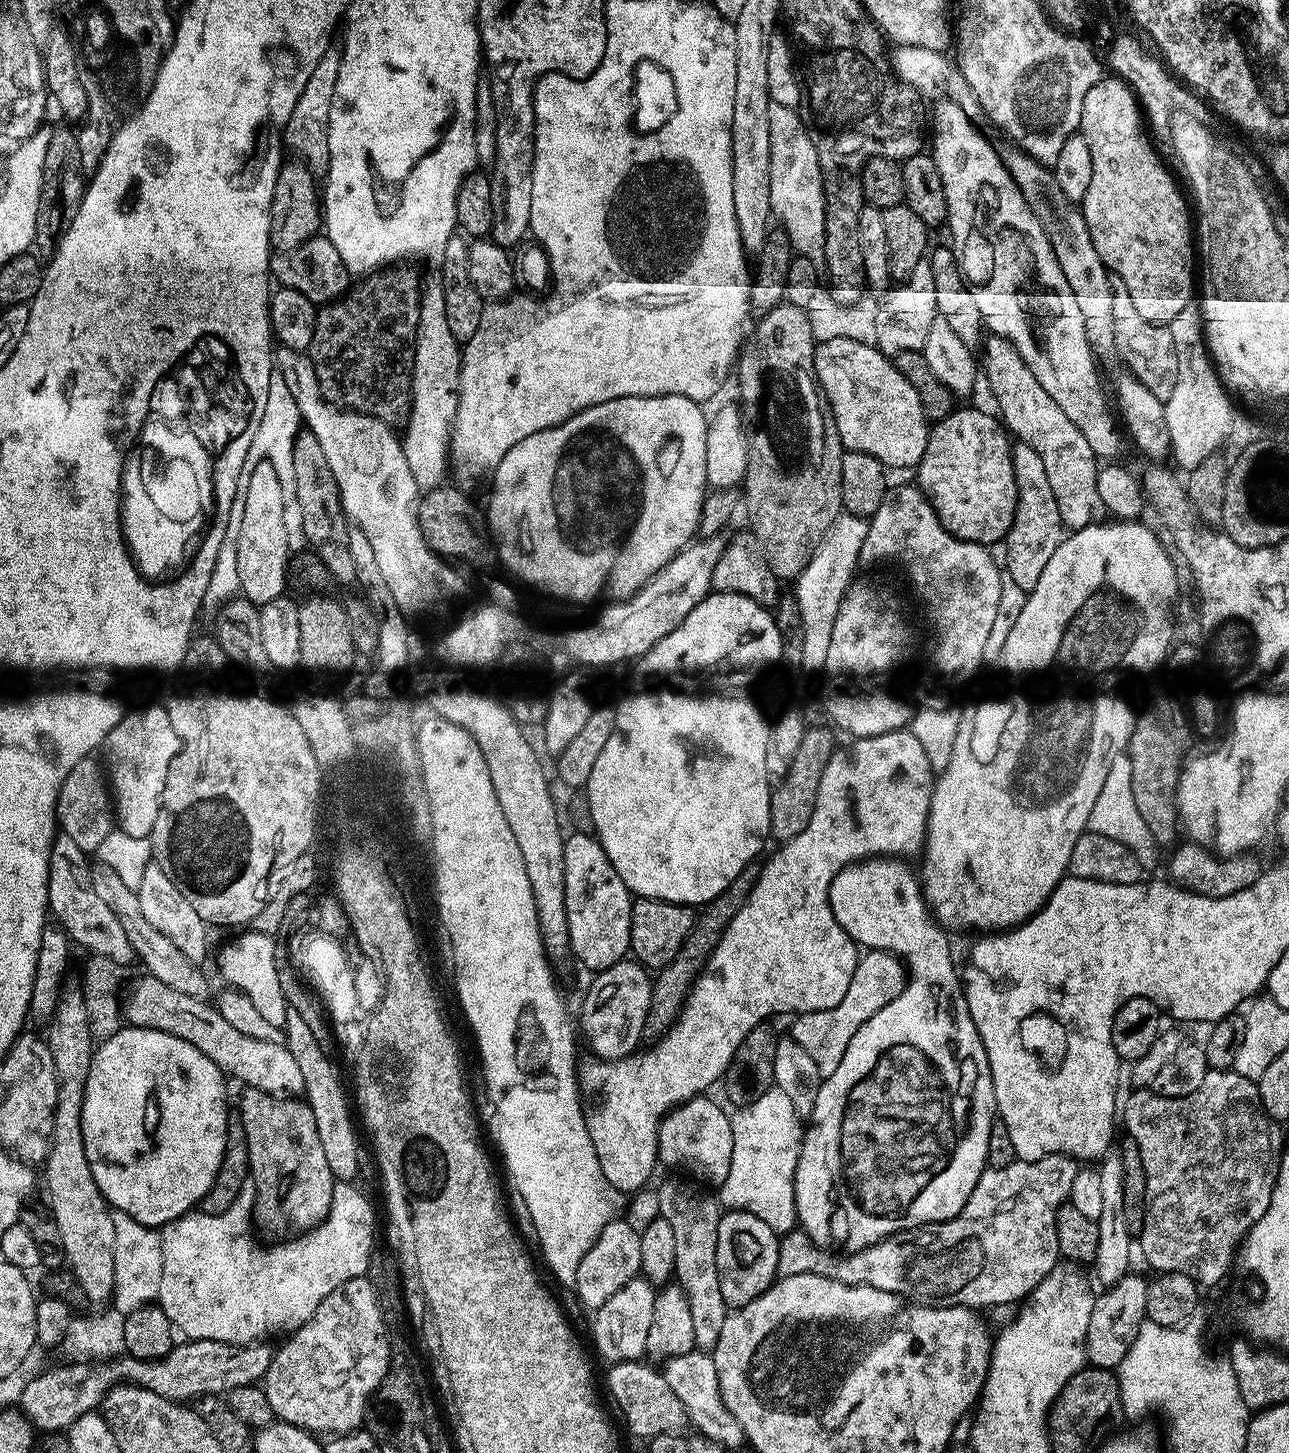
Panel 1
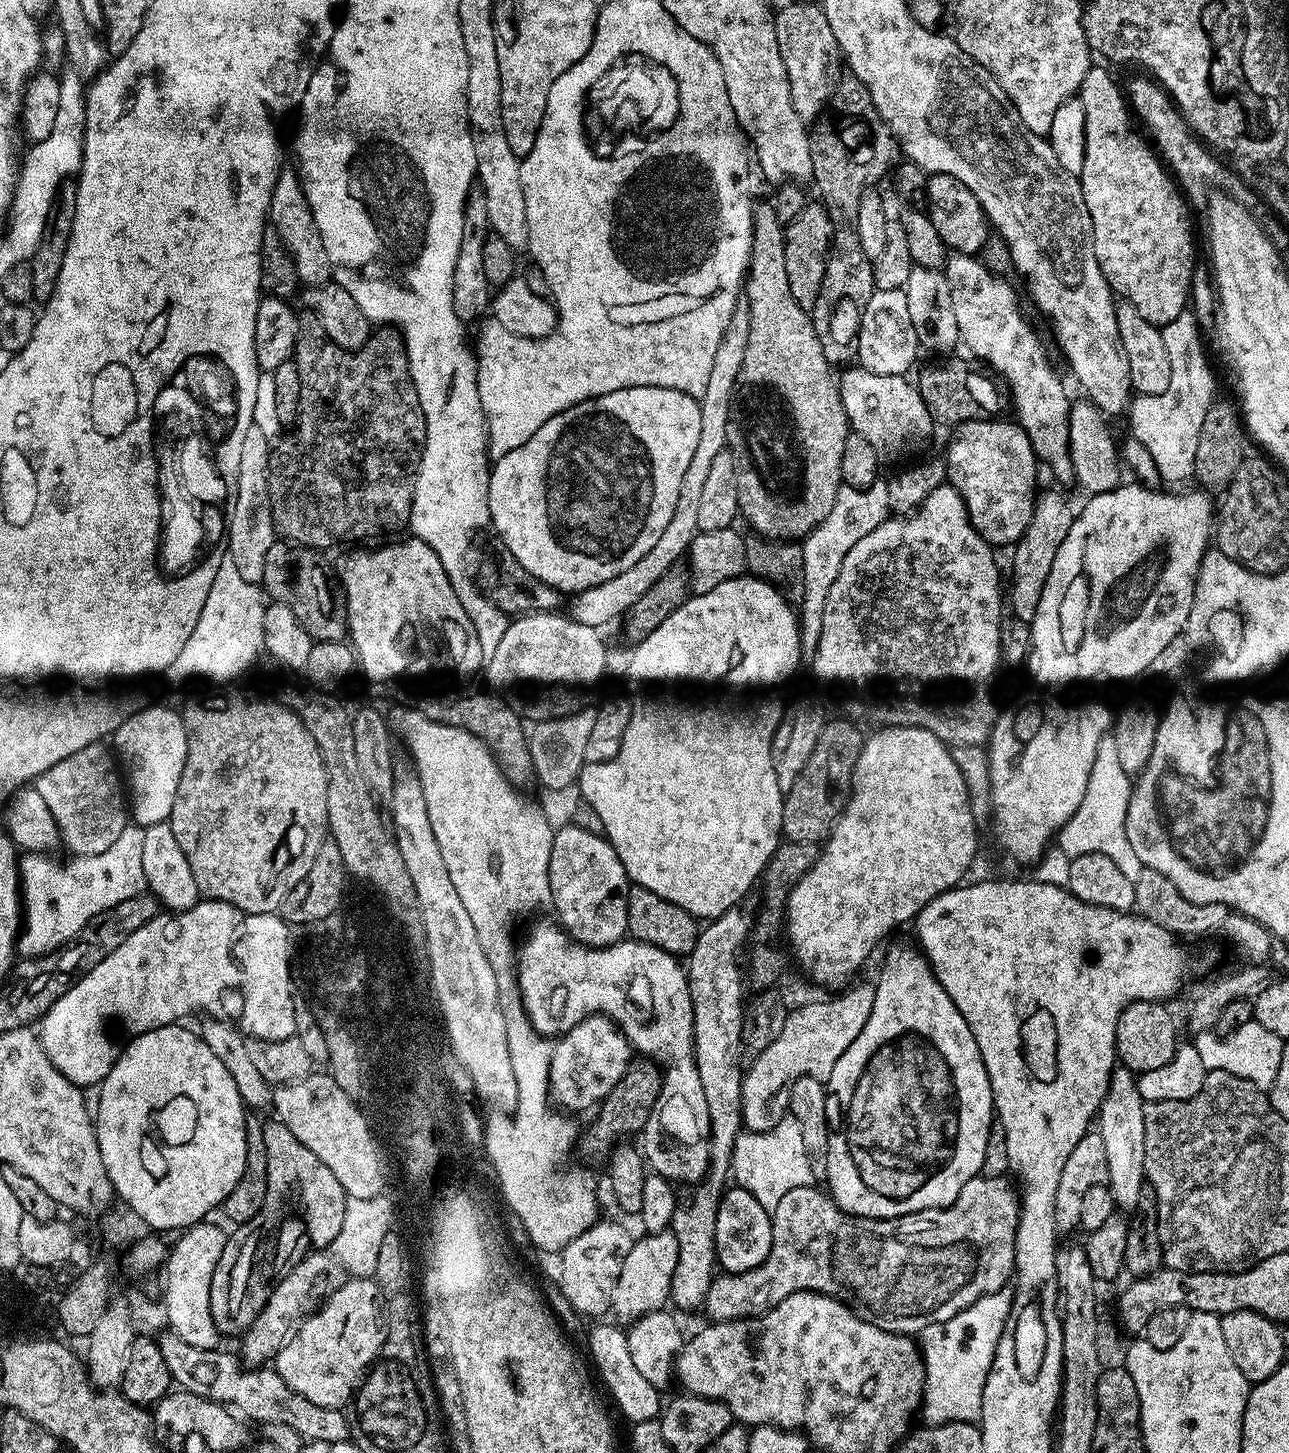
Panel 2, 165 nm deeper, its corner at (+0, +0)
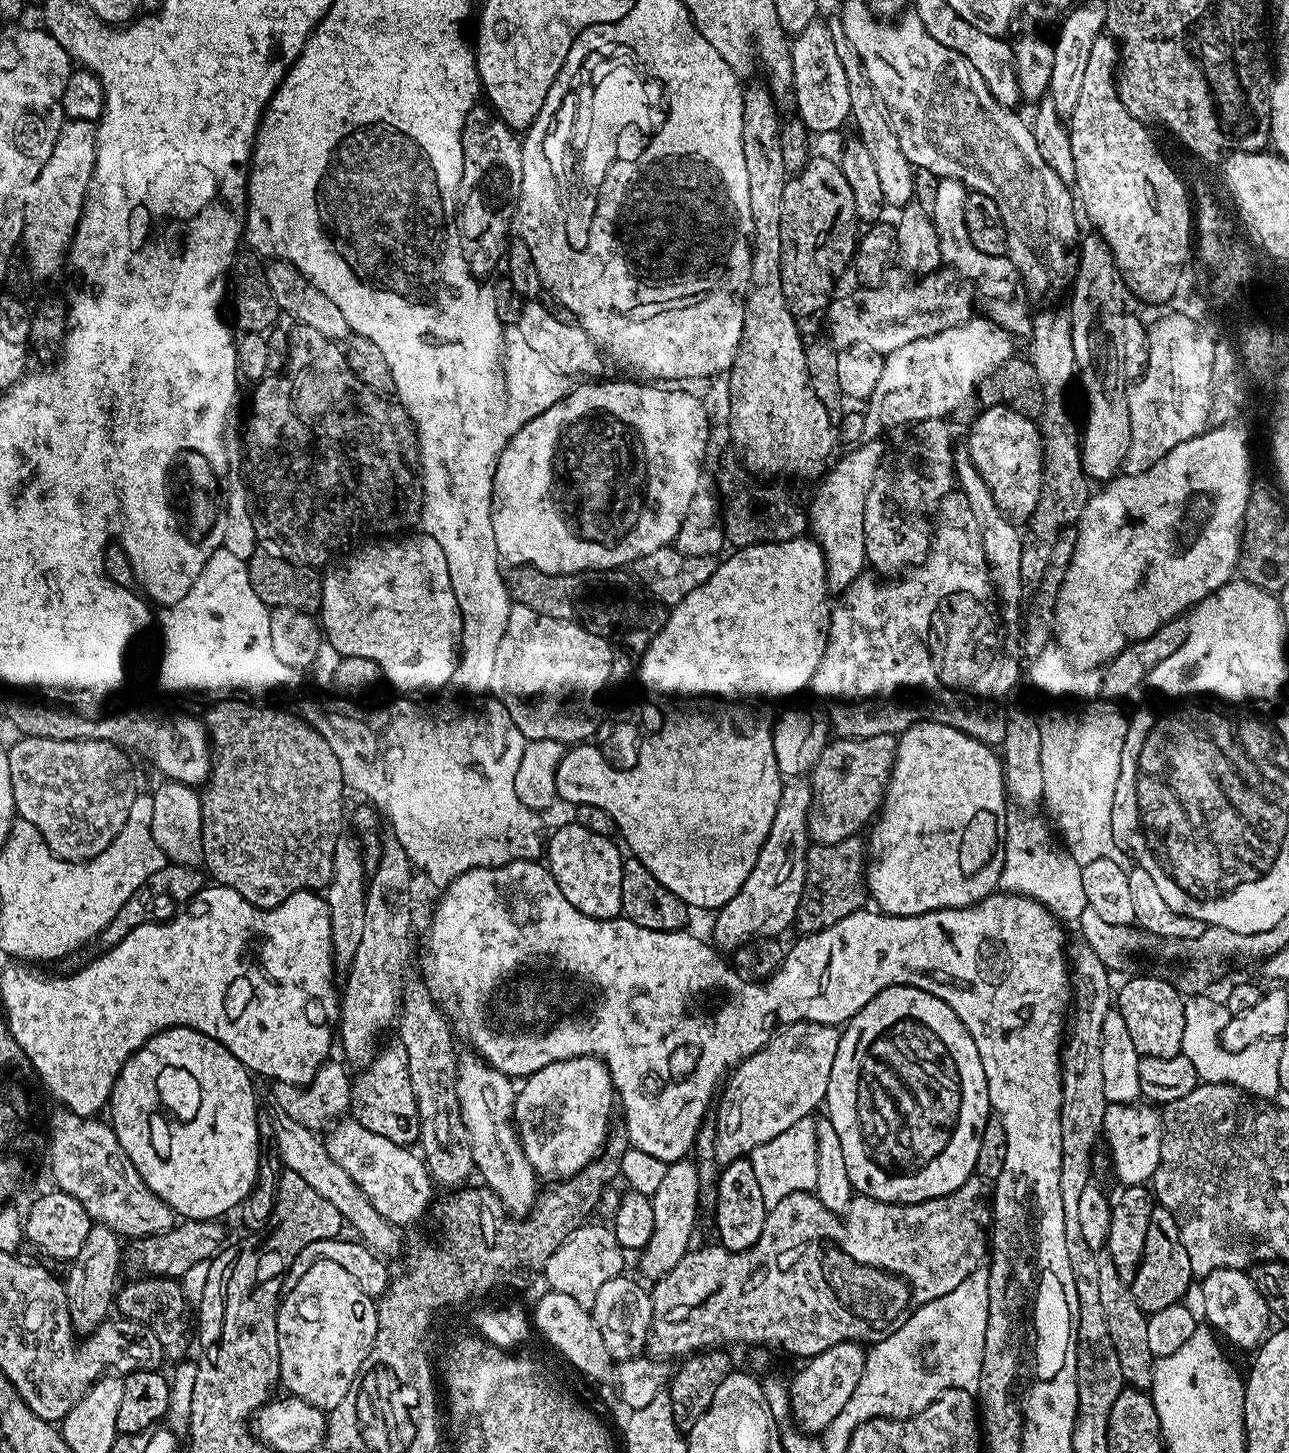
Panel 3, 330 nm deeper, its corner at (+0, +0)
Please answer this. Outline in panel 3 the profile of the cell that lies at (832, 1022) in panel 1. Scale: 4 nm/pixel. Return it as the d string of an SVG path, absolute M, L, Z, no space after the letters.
M806 1024L784 1026L777 1031L765 1048L758 1050L732 1069L730 1079L727 1081L728 1089L724 1093L723 1091L719 1093L720 1105L717 1106L714 1117L716 1125L714 1154L717 1165L732 1164L738 1159L747 1157L758 1146L762 1146L762 1142L770 1142L770 1138L778 1138L782 1130L790 1130L794 1122L809 1119L813 1115L811 1112L824 1104L824 1095L830 1082L830 1070L834 1066L837 1039L837 1033L828 1026Z

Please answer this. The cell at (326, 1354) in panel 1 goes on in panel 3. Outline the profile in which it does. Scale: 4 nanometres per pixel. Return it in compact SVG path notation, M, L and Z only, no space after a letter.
M319 1260L298 1278L296 1284L287 1289L286 1295L276 1309L276 1325L278 1326L278 1358L280 1359L280 1384L288 1387L293 1397L305 1400L310 1406L323 1410L334 1409L346 1392L351 1390L351 1384L356 1381L363 1367L363 1360L367 1358L371 1344L375 1340L375 1331L378 1330L377 1301L373 1297L362 1294L333 1260Z

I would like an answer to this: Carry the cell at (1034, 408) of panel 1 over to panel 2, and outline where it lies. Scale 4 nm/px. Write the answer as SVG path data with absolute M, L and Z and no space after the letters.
M952 252L947 257L942 269L944 277L950 286L950 306L954 306L954 319L958 322L960 344L968 347L973 357L981 364L988 365L997 376L1008 385L1011 407L1016 408L1015 423L1030 438L1036 449L1039 461L1048 464L1053 476L1060 482L1072 482L1074 477L1073 462L1068 448L1068 409L1070 397L1064 389L1062 381L1056 377L1052 364L1048 361L1048 352L1040 341L1038 333L1032 329L1030 321L1024 317L1020 309L1020 300L1016 292L993 269L989 268L983 259L967 256L961 252Z

